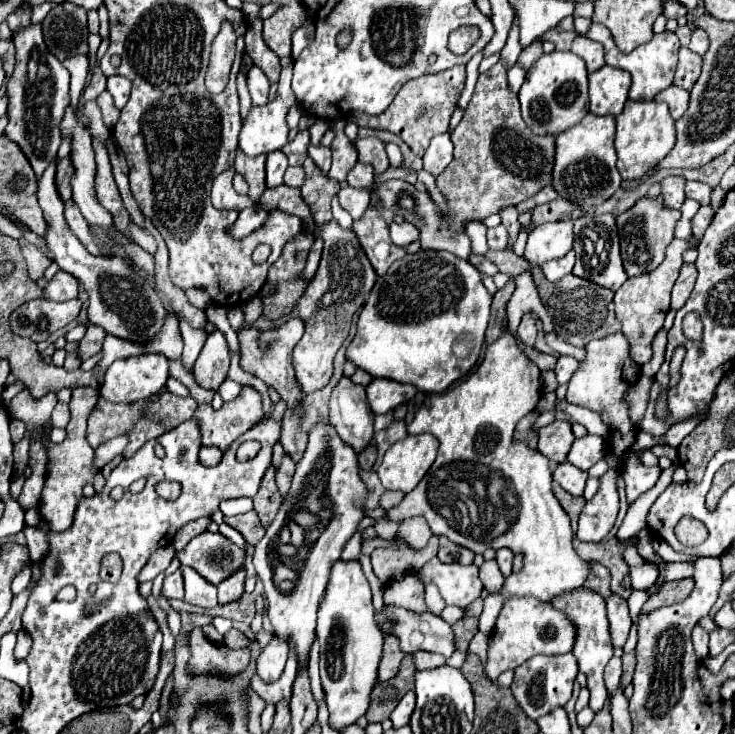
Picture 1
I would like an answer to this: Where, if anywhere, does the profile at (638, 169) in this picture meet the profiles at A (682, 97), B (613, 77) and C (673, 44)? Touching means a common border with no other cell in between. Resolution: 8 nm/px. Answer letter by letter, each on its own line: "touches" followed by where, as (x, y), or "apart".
A: touches (667, 106)
B: touches (623, 108)
C: touches (640, 100)

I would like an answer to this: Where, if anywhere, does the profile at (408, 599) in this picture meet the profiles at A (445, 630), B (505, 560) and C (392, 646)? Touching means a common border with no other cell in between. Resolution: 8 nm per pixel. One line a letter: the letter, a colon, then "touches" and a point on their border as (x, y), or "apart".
A: touches (406, 609)
B: apart
C: apart

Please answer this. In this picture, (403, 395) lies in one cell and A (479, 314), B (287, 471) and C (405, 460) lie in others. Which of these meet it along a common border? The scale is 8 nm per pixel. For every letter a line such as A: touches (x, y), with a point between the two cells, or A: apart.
A: touches (398, 381)
B: apart
C: apart

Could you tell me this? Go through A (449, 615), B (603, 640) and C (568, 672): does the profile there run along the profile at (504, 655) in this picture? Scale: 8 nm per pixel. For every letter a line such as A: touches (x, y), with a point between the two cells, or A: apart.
A: apart
B: touches (571, 622)
C: touches (542, 654)

